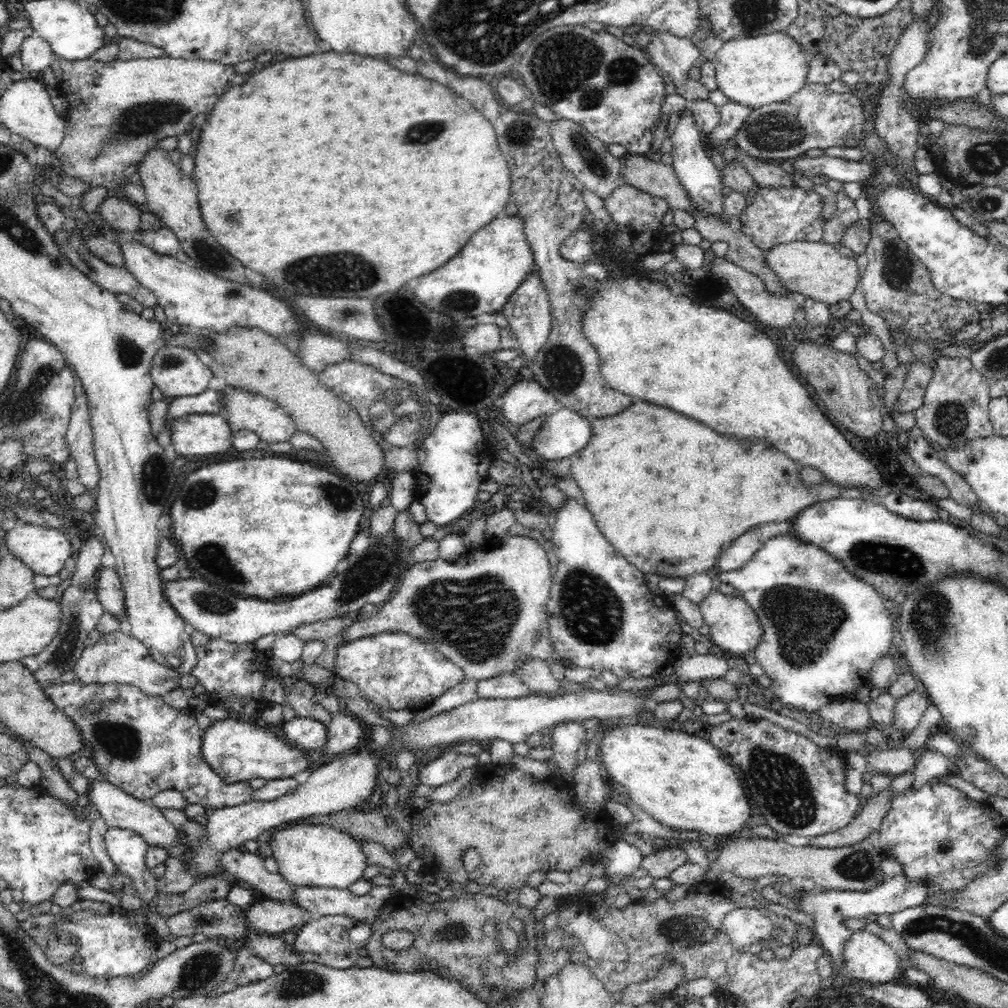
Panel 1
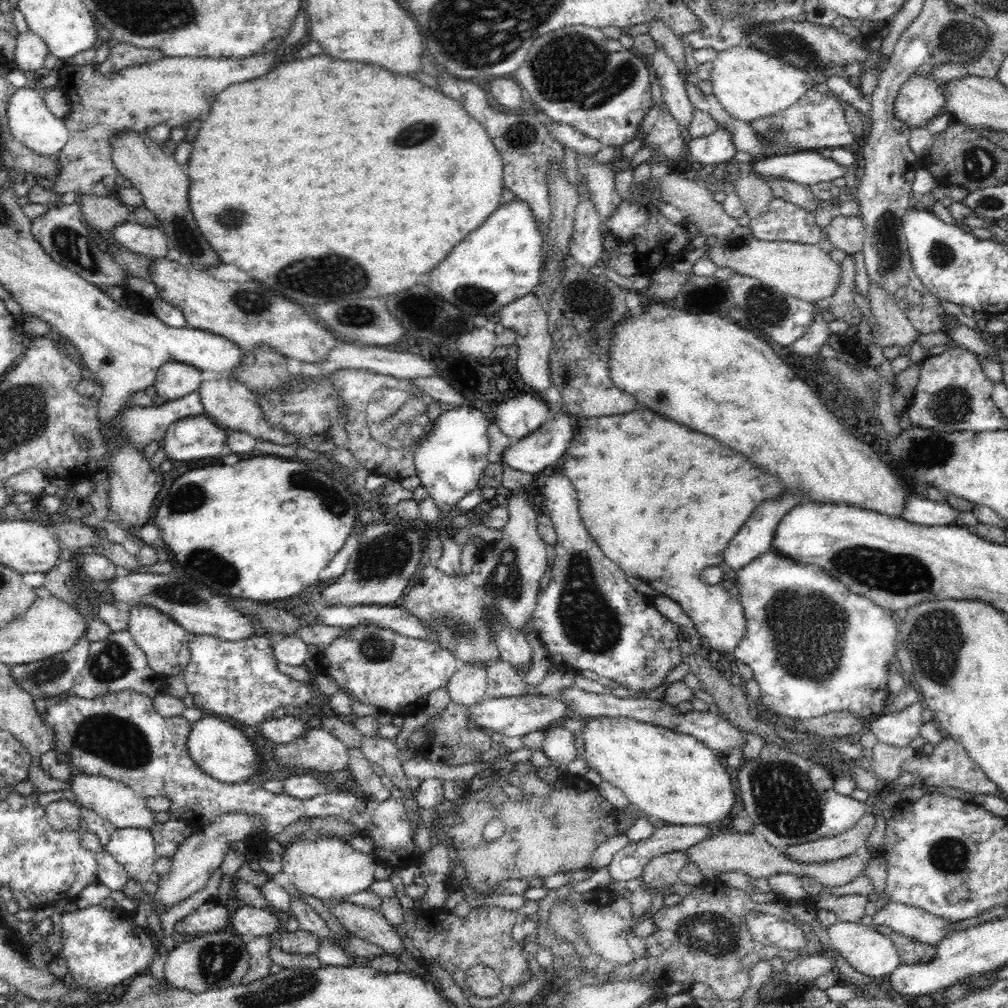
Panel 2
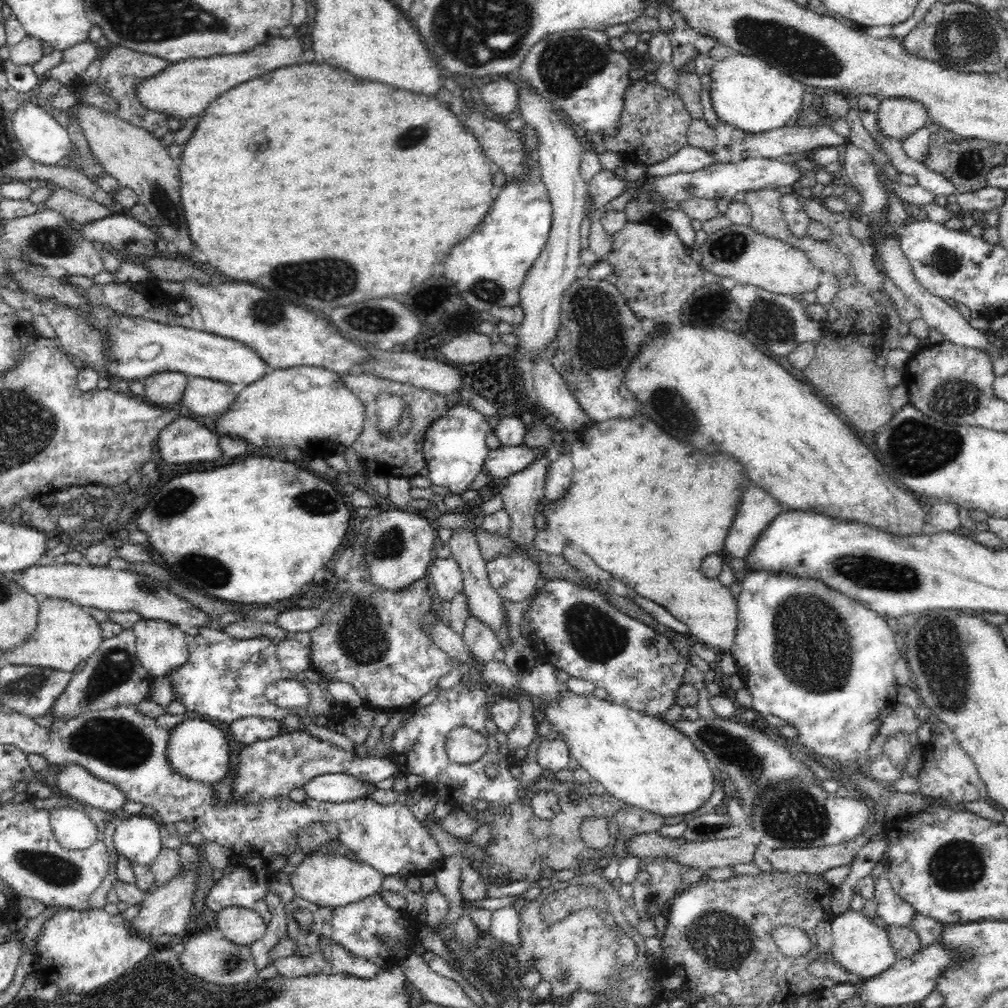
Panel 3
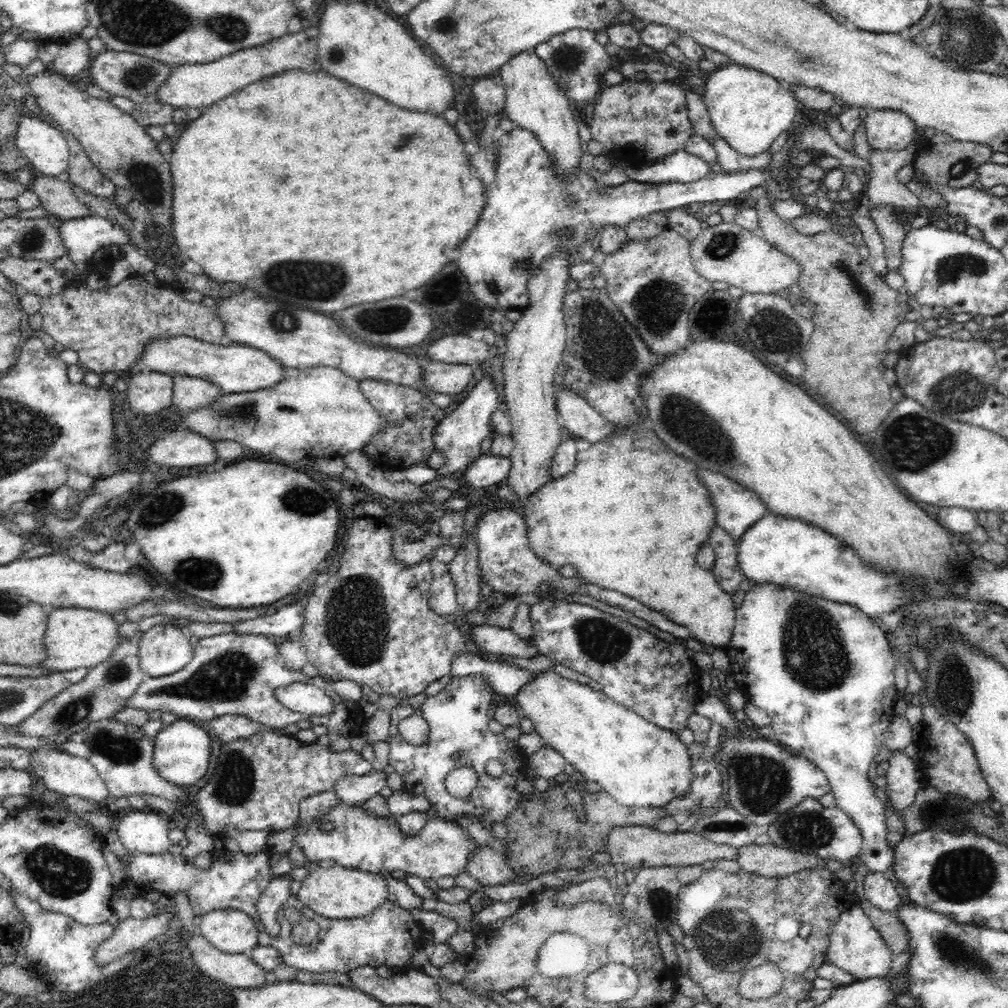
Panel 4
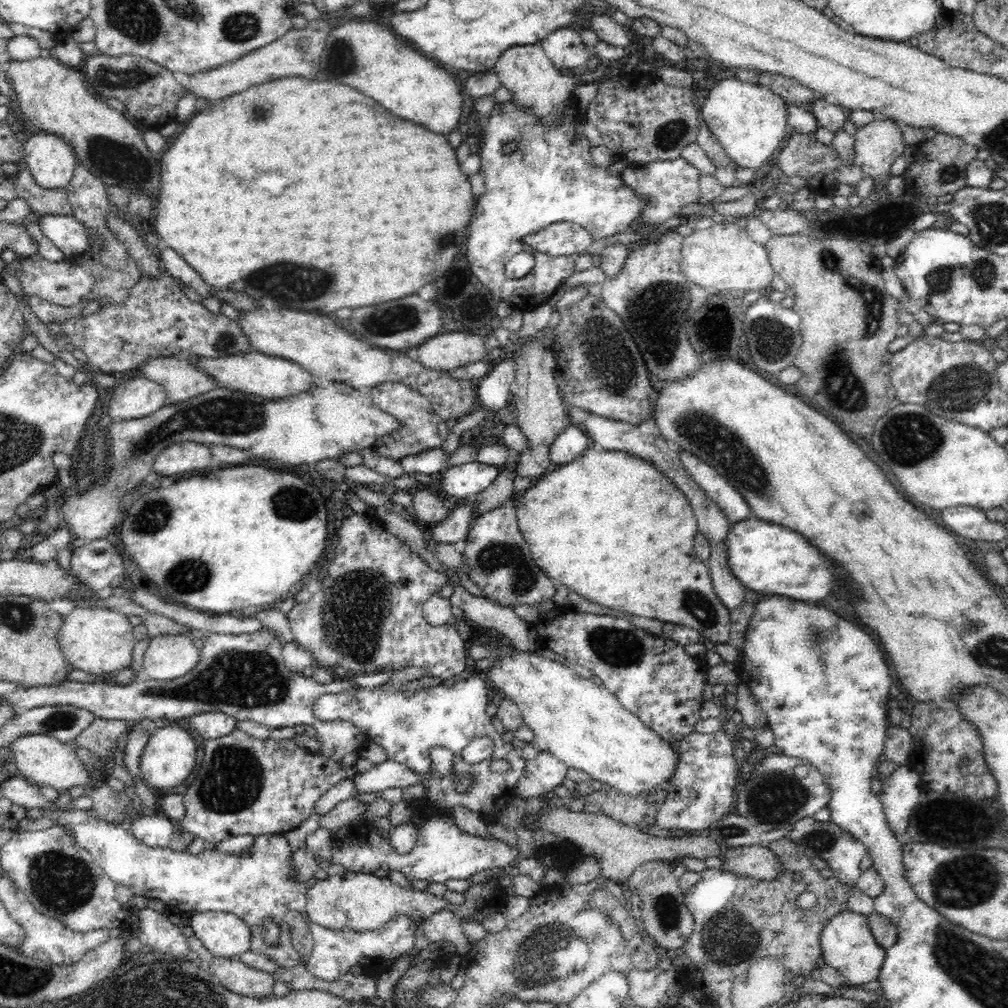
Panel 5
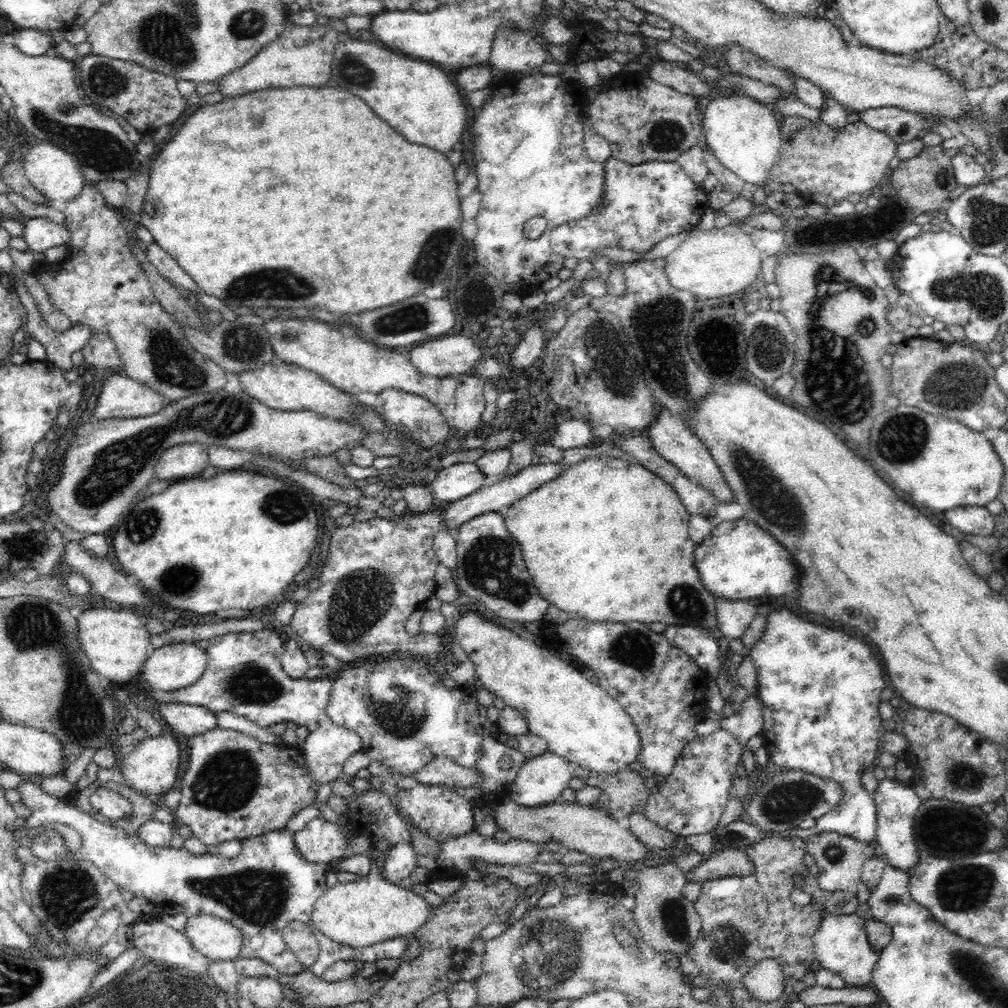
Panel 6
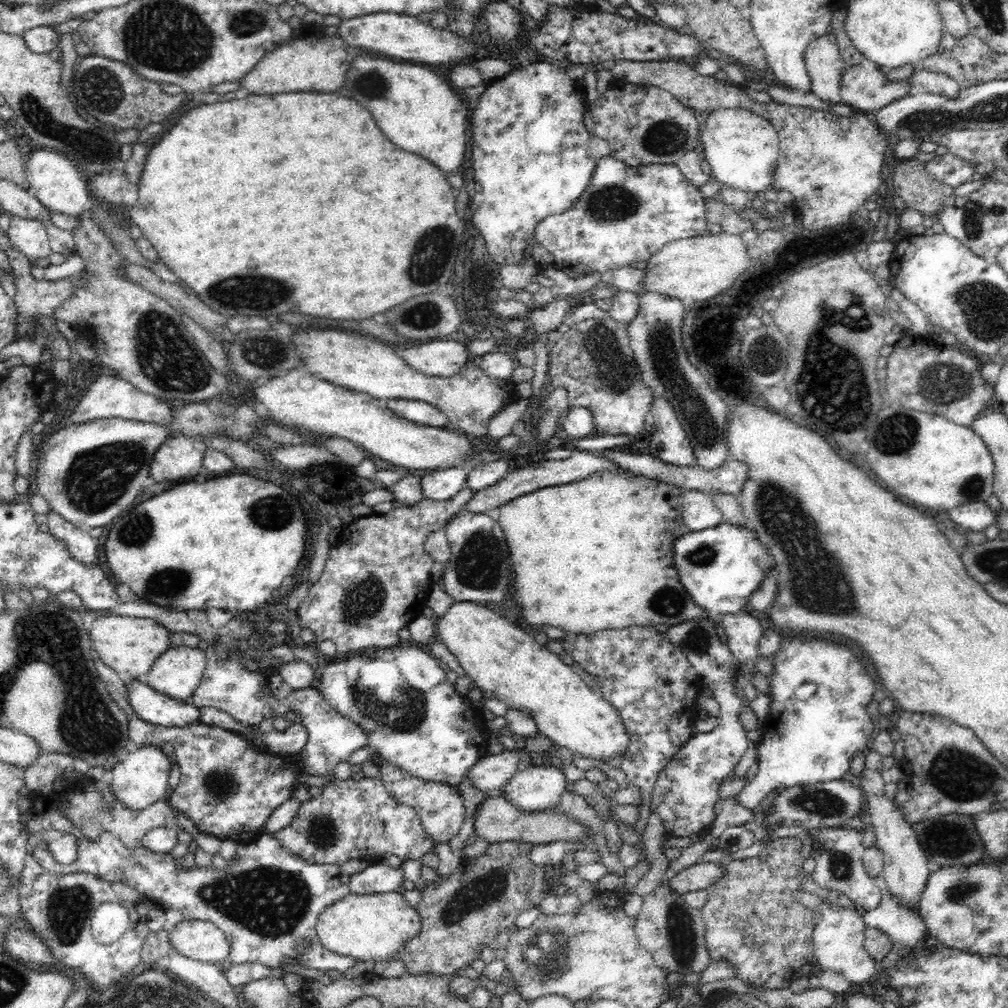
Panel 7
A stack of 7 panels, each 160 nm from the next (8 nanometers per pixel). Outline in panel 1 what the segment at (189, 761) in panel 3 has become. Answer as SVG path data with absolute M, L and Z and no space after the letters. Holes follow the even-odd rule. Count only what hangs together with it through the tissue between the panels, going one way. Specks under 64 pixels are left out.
M231 717L219 722L213 721L208 730L203 732L203 756L216 775L222 776L228 783L237 783L263 778L266 781L296 776L302 770L306 771L310 758L292 744L280 740L270 730L255 726L246 720L238 721Z

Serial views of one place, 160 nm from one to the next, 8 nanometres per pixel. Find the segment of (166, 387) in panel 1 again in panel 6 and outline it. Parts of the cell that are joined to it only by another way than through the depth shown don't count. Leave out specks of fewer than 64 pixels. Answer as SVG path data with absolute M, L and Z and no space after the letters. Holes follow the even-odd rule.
M115 373L102 384L94 406L94 418L140 418L156 414L165 404L165 398L149 386Z

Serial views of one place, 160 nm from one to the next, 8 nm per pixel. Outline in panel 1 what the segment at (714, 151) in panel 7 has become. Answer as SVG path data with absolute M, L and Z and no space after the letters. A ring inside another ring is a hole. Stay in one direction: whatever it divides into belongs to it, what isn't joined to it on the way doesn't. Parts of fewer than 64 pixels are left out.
M786 31L726 40L710 62L715 66L717 88L730 102L746 103L752 109L784 102L808 83L808 55Z

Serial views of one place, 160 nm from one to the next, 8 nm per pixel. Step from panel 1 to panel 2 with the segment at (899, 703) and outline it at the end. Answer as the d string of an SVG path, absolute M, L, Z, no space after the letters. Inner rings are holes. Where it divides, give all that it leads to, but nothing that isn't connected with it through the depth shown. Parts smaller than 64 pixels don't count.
M919 702L907 706L902 713L896 715L881 715L871 722L871 732L876 735L878 742L896 748L910 747L924 726L922 711L925 705Z

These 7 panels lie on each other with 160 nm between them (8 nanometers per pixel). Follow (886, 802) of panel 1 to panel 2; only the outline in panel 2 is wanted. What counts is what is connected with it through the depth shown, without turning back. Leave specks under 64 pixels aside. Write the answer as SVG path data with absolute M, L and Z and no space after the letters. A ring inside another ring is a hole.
M870 811L851 829L831 838L820 838L813 842L794 844L783 848L786 855L803 862L821 862L828 859L844 858L863 850L874 830L877 818Z

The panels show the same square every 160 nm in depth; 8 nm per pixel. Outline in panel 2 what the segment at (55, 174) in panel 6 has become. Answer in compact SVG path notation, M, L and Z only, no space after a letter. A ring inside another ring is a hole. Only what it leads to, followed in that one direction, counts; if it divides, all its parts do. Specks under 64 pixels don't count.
M33 86L18 87L7 101L8 128L14 138L35 154L43 154L55 158L58 152L66 146L69 130L65 119L60 120L49 111L44 97Z

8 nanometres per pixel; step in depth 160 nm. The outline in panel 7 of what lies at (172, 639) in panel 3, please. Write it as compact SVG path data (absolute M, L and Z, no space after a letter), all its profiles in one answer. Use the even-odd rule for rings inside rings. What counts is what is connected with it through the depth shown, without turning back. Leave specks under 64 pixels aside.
M171 646L152 662L144 681L157 693L190 702L206 666L207 656L200 648Z

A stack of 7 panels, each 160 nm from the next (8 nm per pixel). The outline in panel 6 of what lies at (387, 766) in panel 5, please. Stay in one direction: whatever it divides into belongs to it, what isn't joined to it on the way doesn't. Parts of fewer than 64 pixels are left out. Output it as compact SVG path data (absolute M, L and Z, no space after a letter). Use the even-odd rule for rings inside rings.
M437 757L428 763L420 773L406 776L425 785L447 784L450 787L461 786L462 788L472 788L472 784L480 777L473 770L465 769L448 757Z

